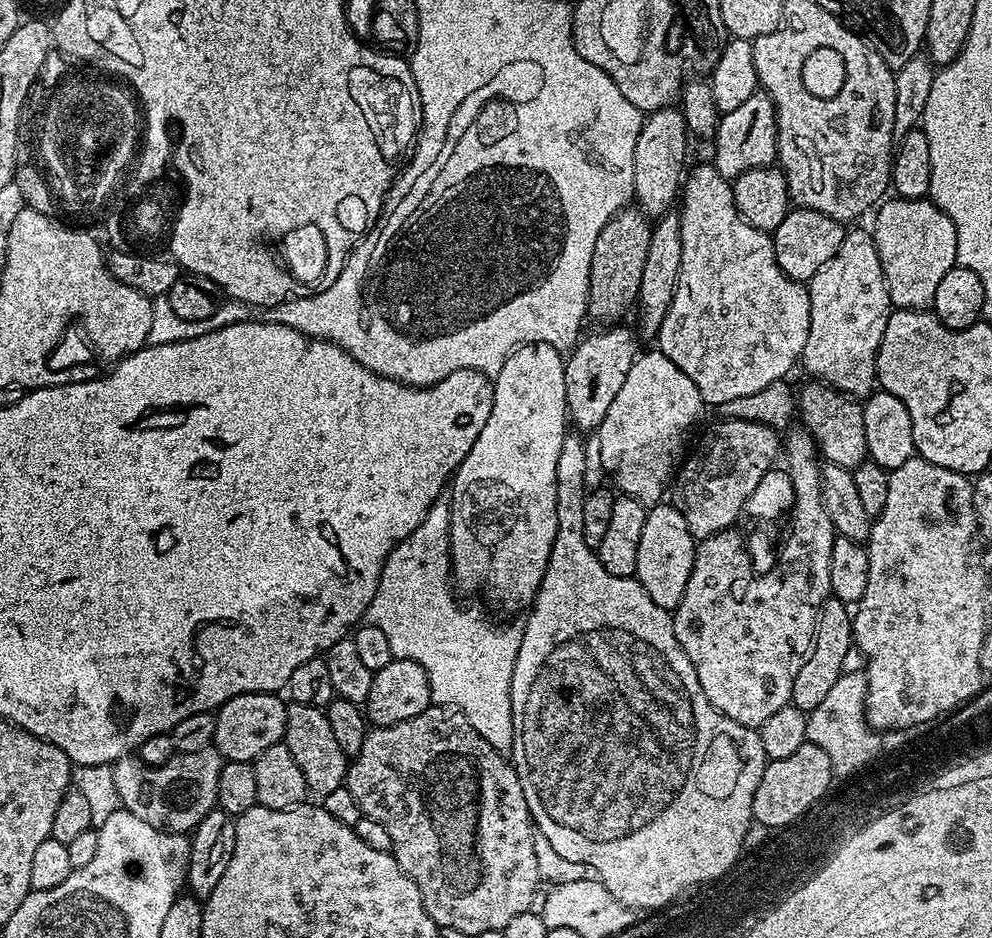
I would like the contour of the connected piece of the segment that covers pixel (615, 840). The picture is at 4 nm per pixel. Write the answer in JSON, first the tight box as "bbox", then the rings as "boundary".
{"bbox":[510,435,769,910],"boundary":[[[565,435],[562,454],[558,454],[558,534],[554,538],[554,550],[550,550],[548,569],[542,578],[540,589],[536,592],[536,598],[530,605],[528,621],[523,621],[522,646],[518,646],[518,658],[514,662],[514,742],[510,760],[520,779],[533,825],[538,829],[539,835],[544,836],[546,842],[550,842],[550,846],[558,850],[558,854],[562,854],[562,858],[585,864],[594,873],[595,879],[604,884],[606,890],[610,890],[610,894],[614,894],[614,898],[618,898],[618,902],[628,908],[664,910],[668,908],[668,897],[680,892],[684,884],[692,884],[692,880],[704,880],[708,876],[726,877],[737,865],[746,848],[744,839],[748,827],[753,822],[754,790],[758,790],[758,782],[762,782],[764,765],[769,759],[762,750],[762,738],[757,729],[747,728],[726,718],[726,714],[710,706],[710,698],[702,694],[702,686],[698,686],[698,674],[694,674],[694,666],[690,658],[686,658],[686,650],[682,650],[674,634],[672,612],[655,604],[639,580],[610,574],[610,570],[606,570],[596,557],[594,549],[586,546],[582,538],[582,506],[586,495],[584,475],[588,472],[588,448],[584,445],[583,435],[572,435]]]}

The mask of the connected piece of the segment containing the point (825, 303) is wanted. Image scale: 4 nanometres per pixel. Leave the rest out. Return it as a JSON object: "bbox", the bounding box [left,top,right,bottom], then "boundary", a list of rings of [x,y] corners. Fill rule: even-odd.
{"bbox":[802,228,893,398],"boundary":[[[860,228],[845,231],[842,246],[838,246],[838,254],[822,266],[807,281],[810,294],[810,330],[806,338],[802,368],[809,372],[811,379],[823,382],[839,392],[845,392],[853,398],[867,398],[877,387],[876,355],[882,342],[882,334],[886,334],[886,322],[893,314],[890,294],[886,290],[886,282],[882,274],[882,262],[878,262],[878,250],[871,231]]]}

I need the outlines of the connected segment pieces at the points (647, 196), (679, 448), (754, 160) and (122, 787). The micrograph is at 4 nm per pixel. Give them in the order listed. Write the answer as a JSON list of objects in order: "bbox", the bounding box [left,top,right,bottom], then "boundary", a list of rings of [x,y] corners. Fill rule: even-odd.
[{"bbox":[634,107,690,218],"boundary":[[[679,107],[660,108],[645,115],[644,125],[638,134],[638,146],[634,146],[634,204],[645,216],[659,218],[673,209],[682,192],[682,181],[686,175],[684,155],[688,152],[690,133],[684,125],[684,115]]]},{"bbox":[598,350,706,506],"boundary":[[[658,350],[641,351],[636,361],[630,366],[630,374],[626,374],[626,382],[622,382],[622,390],[618,390],[610,410],[606,410],[606,418],[602,418],[598,435],[600,435],[600,464],[612,475],[614,483],[620,487],[623,495],[634,498],[638,503],[651,506],[661,503],[673,483],[674,477],[685,459],[684,443],[688,440],[688,431],[696,424],[700,411],[706,405],[702,394],[698,394],[698,386],[666,358]]]},{"bbox":[710,90,778,178],"boundary":[[[757,90],[750,94],[742,106],[723,113],[719,124],[716,125],[714,145],[716,149],[710,157],[711,163],[718,170],[718,174],[735,178],[746,174],[746,170],[766,168],[777,163],[776,139],[778,126],[776,125],[776,107],[768,97],[768,93]]]},{"bbox":[111,746,226,834],"boundary":[[[214,746],[194,750],[193,753],[177,751],[165,764],[147,764],[138,757],[136,754],[123,756],[121,760],[111,765],[118,798],[123,808],[130,814],[138,814],[138,818],[142,818],[143,822],[148,822],[150,826],[163,832],[188,834],[198,826],[198,822],[202,822],[202,818],[206,818],[208,812],[217,807],[218,774],[222,774],[222,766],[226,761]]]}]

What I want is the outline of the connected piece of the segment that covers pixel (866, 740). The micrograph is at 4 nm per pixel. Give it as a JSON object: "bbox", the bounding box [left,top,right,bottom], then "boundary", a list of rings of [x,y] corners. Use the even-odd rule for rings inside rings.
{"bbox":[807,671,881,776],"boundary":[[[861,671],[846,673],[834,682],[821,705],[807,717],[807,741],[822,747],[830,757],[833,773],[837,776],[857,775],[866,764],[871,765],[881,753],[881,735],[872,729],[865,718],[865,698],[868,693],[867,675]]]}

